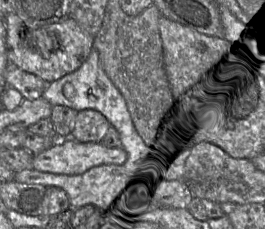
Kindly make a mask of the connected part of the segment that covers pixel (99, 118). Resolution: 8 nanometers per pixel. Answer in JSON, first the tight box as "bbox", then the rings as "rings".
{"bbox":[71,109,111,143],"rings":[[[92,109],[78,111],[71,138],[81,143],[101,142],[111,124],[100,112]]]}

